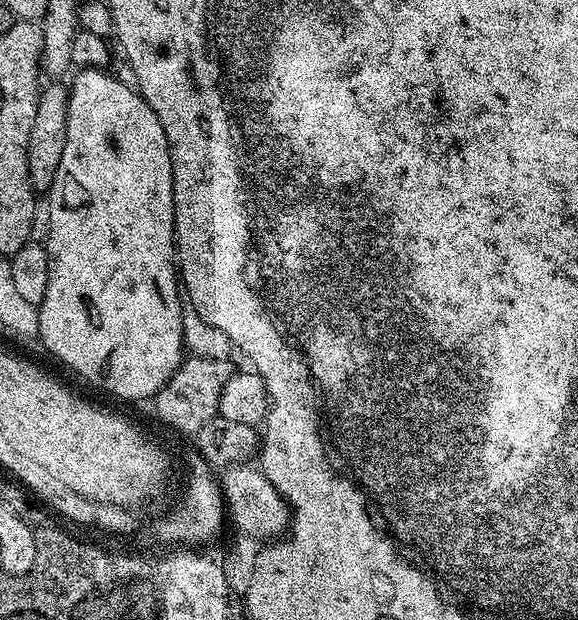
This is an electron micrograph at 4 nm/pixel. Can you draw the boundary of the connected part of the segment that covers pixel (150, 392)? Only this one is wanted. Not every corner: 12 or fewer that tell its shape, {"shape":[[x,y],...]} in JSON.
{"shape":[[129,81],[69,83],[40,345],[118,398],[184,361],[174,177]]}

